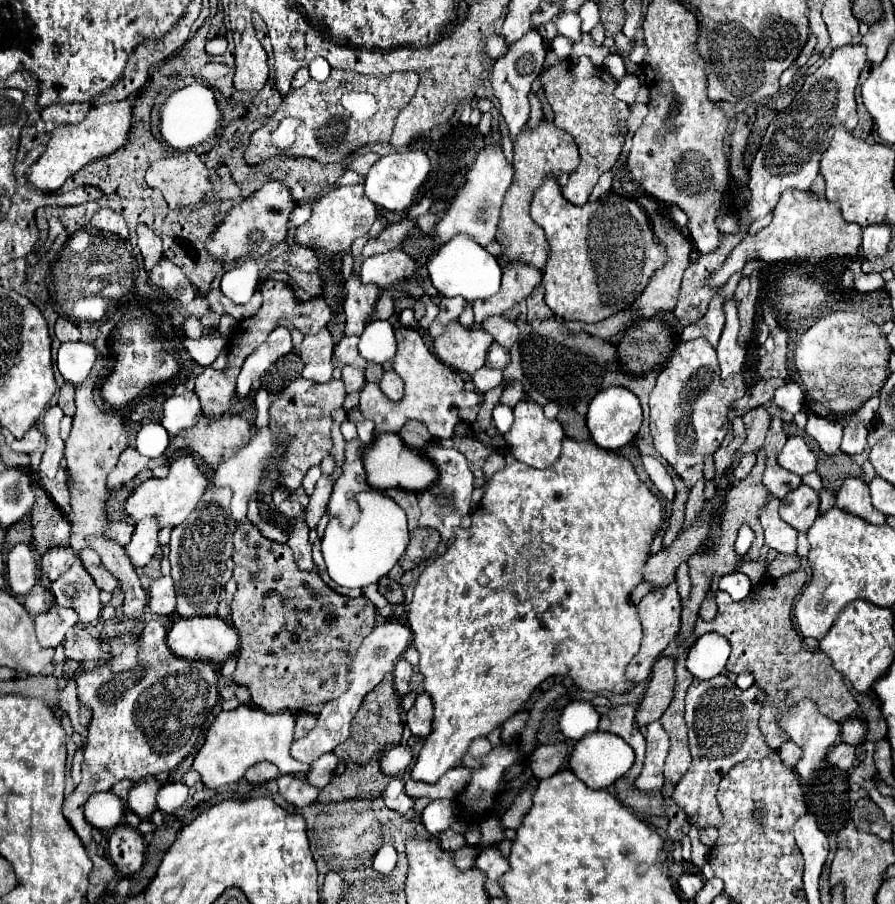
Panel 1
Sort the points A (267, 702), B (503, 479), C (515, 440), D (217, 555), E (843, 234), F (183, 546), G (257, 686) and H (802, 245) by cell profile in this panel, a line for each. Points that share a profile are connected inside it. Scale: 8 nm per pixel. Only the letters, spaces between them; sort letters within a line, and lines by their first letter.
A G
B
C
D F
E H

